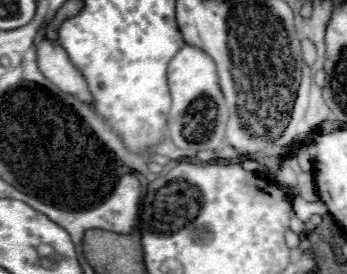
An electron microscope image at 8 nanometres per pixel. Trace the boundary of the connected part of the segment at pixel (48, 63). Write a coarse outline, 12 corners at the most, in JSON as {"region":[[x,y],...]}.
{"region":[[46,38],[36,44],[40,72],[62,92],[92,104],[82,74],[66,50]]}

